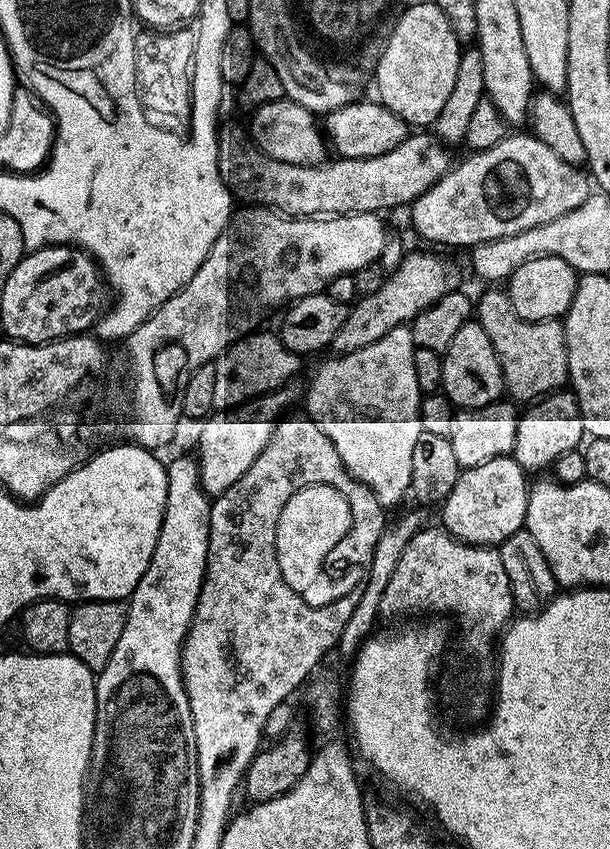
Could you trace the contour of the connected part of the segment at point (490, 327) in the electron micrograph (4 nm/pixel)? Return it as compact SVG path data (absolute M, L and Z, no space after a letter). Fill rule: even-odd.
M507 291L488 292L474 304L475 319L486 330L500 359L504 387L513 401L535 402L569 383L568 351L563 323L555 320L523 320L518 318Z

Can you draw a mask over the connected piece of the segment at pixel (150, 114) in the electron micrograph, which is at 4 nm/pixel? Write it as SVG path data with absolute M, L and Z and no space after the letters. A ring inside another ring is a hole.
M138 22L136 28L130 29L130 51L134 73L132 92L145 124L182 141L192 139L196 96L192 72L196 68L196 38L192 38L184 24L165 30L162 26Z

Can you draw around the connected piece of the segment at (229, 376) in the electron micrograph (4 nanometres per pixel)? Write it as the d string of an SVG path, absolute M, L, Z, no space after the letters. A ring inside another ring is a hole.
M257 330L241 336L235 344L216 357L214 363L214 409L231 410L266 392L283 388L302 364L301 357L281 342L275 331Z

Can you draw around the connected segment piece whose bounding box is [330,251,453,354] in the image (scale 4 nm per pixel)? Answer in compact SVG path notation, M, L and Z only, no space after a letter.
M412 252L405 255L403 262L384 281L384 285L376 293L361 295L349 307L346 322L342 322L342 330L334 334L331 351L336 354L360 350L377 342L395 327L407 325L426 306L438 302L442 294L446 294L453 287L448 277L448 264L440 256L432 252Z

